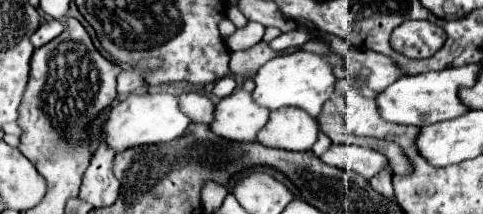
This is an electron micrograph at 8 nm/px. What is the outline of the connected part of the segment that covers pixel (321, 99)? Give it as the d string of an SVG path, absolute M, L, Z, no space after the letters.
M305 50L269 60L267 64L261 66L261 70L253 80L255 80L253 98L261 106L269 110L277 110L283 106L299 106L305 112L309 112L313 118L321 116L323 104L335 96L335 84L337 84L333 66L323 56Z

